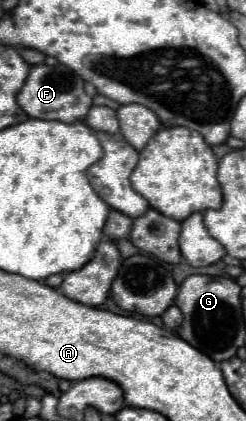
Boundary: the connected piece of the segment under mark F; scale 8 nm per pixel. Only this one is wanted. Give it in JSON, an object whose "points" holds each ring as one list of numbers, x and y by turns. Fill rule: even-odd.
{"points":[[43,63,29,69,29,77,17,95,17,103,29,117,75,123,87,115,91,107,91,97,83,91,83,79,79,75,75,75,67,67,49,67]]}

